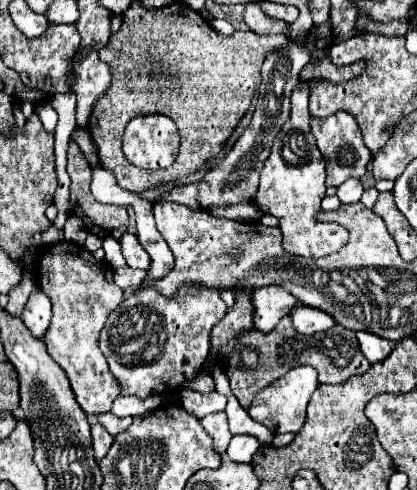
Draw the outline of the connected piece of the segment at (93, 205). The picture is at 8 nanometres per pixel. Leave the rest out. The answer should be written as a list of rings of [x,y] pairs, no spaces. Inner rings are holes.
[[[70,140],[70,146],[68,146],[68,174],[70,174],[70,180],[72,180],[72,184],[70,184],[70,212],[86,224],[88,232],[92,232],[100,238],[112,236],[112,238],[118,240],[128,228],[128,212],[126,212],[124,206],[100,204],[100,202],[94,200],[94,196],[90,194],[90,180],[92,180],[90,174],[92,174],[92,170],[90,170],[82,150],[76,146],[74,140]]]

